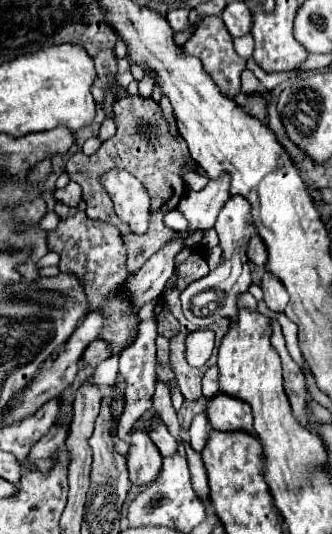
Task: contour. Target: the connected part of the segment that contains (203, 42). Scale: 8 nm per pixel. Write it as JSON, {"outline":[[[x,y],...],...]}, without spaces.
{"outline":[[[206,16],[196,32],[188,38],[188,42],[184,44],[184,52],[196,56],[202,60],[204,64],[204,70],[208,70],[208,74],[212,76],[212,80],[216,82],[216,86],[222,90],[222,94],[226,94],[228,98],[234,98],[238,92],[240,92],[240,74],[242,70],[246,68],[246,60],[240,58],[236,52],[234,52],[234,46],[232,46],[232,36],[228,34],[222,18],[216,18],[216,16]]]}

